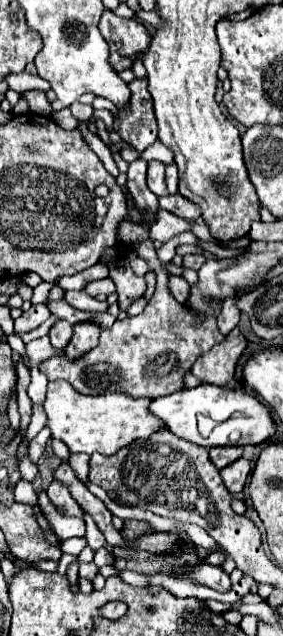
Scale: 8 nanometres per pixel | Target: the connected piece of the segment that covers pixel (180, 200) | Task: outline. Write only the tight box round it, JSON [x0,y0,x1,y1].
[159,193,201,221]

